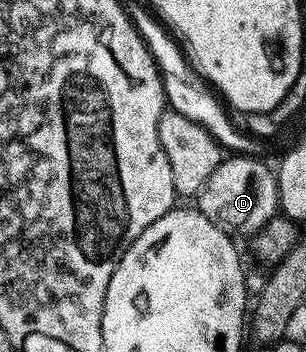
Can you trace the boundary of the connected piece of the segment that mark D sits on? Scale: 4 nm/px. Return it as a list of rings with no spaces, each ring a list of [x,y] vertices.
[[[225,156],[219,168],[207,176],[207,184],[195,195],[196,209],[200,210],[215,228],[230,236],[245,233],[252,236],[270,220],[278,217],[277,175],[260,157]]]

